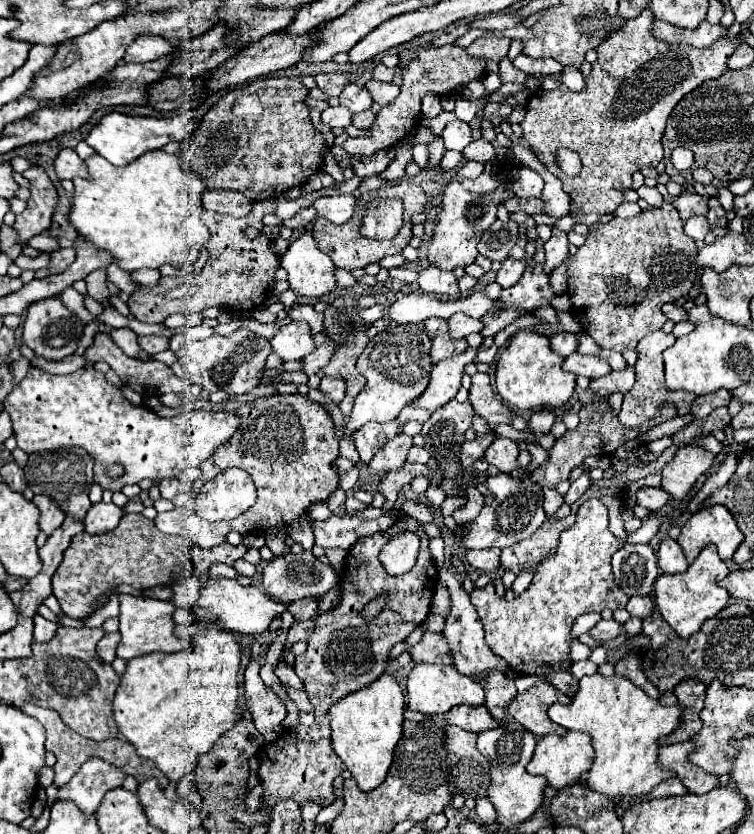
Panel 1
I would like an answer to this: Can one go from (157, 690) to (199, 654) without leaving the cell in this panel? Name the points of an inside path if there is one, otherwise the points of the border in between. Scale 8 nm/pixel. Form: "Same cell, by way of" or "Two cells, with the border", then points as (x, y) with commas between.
Same cell, by way of (183, 663)

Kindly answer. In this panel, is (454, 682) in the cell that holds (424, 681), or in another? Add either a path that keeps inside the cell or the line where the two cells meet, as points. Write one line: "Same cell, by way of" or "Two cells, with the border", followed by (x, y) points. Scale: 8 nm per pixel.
Same cell, by way of (439, 684)

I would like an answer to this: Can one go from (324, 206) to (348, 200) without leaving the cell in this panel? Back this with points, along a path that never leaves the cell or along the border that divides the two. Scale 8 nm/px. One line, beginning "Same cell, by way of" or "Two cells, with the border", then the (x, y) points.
Same cell, by way of (336, 206)

